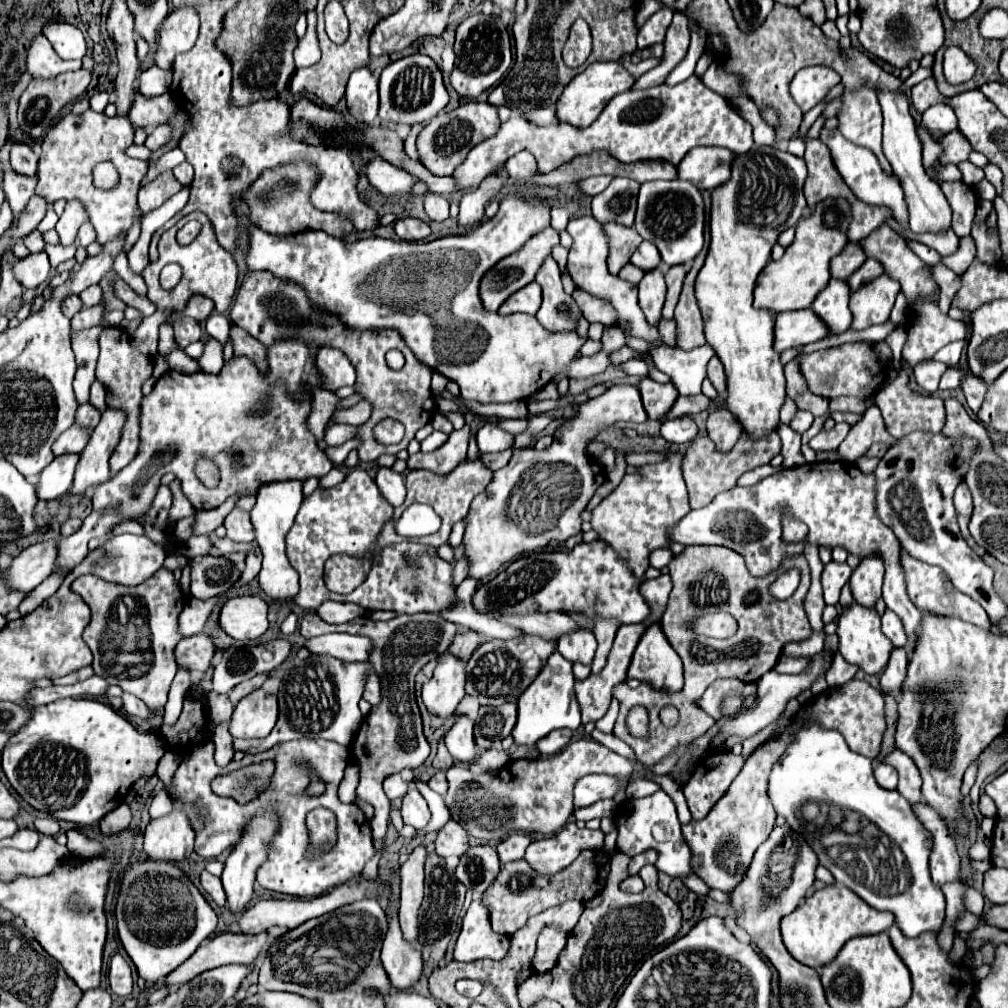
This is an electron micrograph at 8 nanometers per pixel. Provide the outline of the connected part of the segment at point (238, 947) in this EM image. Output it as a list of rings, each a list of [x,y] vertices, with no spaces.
[[[222,933],[222,935],[216,935],[216,937],[208,939],[208,941],[204,941],[196,949],[196,953],[190,957],[190,961],[184,961],[178,969],[174,969],[170,975],[166,975],[162,987],[168,989],[168,987],[174,987],[174,985],[182,985],[182,983],[194,979],[202,971],[208,971],[208,969],[214,969],[214,967],[222,967],[222,965],[230,965],[230,963],[252,965],[268,949],[268,945],[270,943],[268,943],[266,933],[260,933],[260,935],[246,935],[246,933]]]

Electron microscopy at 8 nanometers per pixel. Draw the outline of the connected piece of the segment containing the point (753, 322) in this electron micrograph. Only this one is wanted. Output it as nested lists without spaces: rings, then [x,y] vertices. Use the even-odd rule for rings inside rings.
[[[754,147],[748,153],[742,153],[734,161],[732,177],[726,185],[720,185],[712,191],[712,211],[710,211],[710,249],[706,263],[696,277],[696,301],[704,319],[706,341],[714,347],[718,359],[722,361],[728,377],[728,399],[726,407],[742,421],[742,427],[752,437],[762,437],[774,431],[780,423],[780,407],[784,403],[784,365],[780,363],[780,353],[774,349],[774,313],[768,309],[756,309],[752,305],[752,291],[756,277],[768,265],[772,247],[778,241],[778,235],[790,227],[796,227],[798,219],[804,213],[806,199],[802,185],[806,179],[804,159],[790,155],[780,149]]]

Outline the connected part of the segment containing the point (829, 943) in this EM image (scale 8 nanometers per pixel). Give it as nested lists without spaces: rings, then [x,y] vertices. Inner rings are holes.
[[[832,883],[814,891],[814,895],[806,897],[802,905],[782,919],[782,939],[794,959],[808,967],[820,969],[826,961],[834,959],[834,953],[838,953],[846,939],[856,935],[876,935],[886,931],[892,923],[894,915],[890,911],[872,909],[866,901],[860,901],[854,891]]]

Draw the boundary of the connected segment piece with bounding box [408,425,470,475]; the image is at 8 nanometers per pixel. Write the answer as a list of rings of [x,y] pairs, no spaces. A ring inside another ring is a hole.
[[[464,425],[460,431],[452,431],[448,441],[438,447],[432,453],[416,453],[408,457],[408,469],[430,469],[432,473],[446,475],[454,471],[456,465],[466,461],[466,449],[468,449],[468,437],[470,437],[470,427]]]

